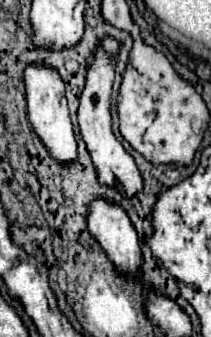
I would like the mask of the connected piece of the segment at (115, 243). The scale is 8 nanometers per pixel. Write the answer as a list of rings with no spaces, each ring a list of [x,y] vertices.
[[[93,199],[89,203],[89,215],[87,215],[87,229],[89,233],[99,241],[101,249],[107,253],[107,257],[111,257],[111,263],[119,269],[119,273],[131,273],[133,277],[139,275],[139,265],[143,261],[141,255],[141,247],[139,247],[139,239],[137,239],[137,231],[127,215],[127,211],[107,199]]]

